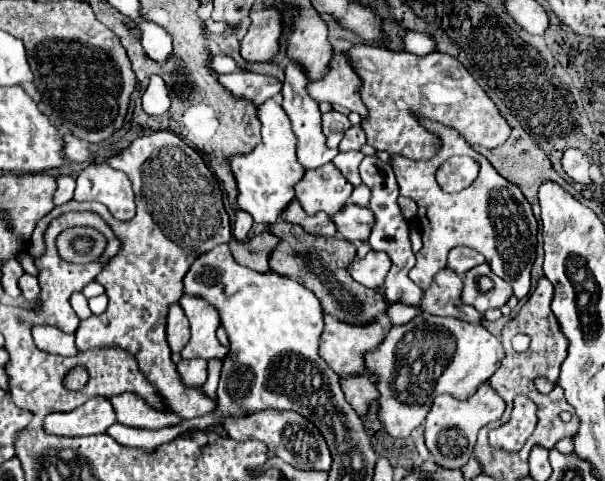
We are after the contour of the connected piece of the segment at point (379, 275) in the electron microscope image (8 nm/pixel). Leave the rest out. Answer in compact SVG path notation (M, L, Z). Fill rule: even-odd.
M370 250L364 258L356 258L350 266L348 272L350 276L360 282L366 288L378 288L382 286L392 262L386 252L374 252Z

